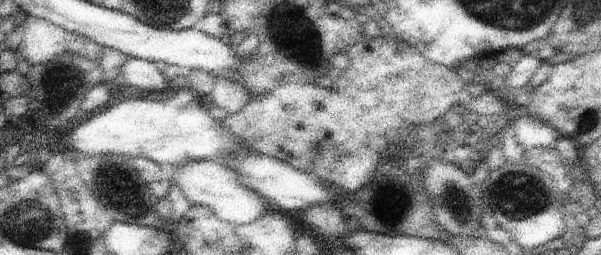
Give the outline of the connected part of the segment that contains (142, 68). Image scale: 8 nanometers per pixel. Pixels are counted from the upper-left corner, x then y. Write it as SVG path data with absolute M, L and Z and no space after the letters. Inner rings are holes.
M131 57L121 69L121 78L125 78L129 84L135 84L137 88L147 90L167 90L169 84L165 76L157 69L154 61Z

